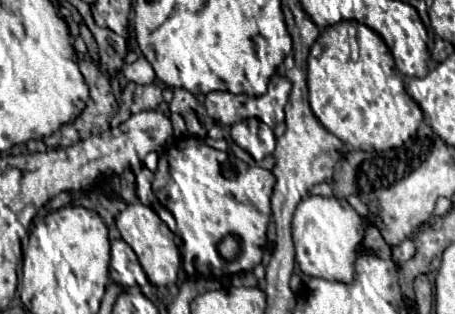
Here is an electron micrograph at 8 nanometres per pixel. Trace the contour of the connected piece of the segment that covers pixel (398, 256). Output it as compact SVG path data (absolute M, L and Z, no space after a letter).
M403 239L399 245L391 247L391 251L393 251L393 261L395 261L395 263L403 263L403 261L407 261L407 259L413 257L415 245L413 245L411 239Z

